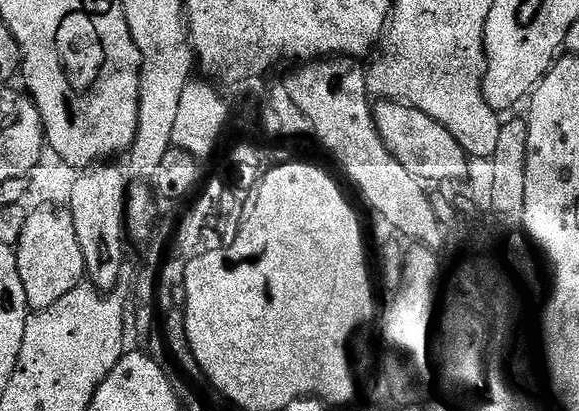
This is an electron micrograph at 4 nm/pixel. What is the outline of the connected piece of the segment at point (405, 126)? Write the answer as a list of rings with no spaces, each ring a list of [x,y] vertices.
[[[378,99],[372,105],[375,126],[387,150],[419,181],[462,180],[470,175],[466,150],[435,118],[398,100]]]

